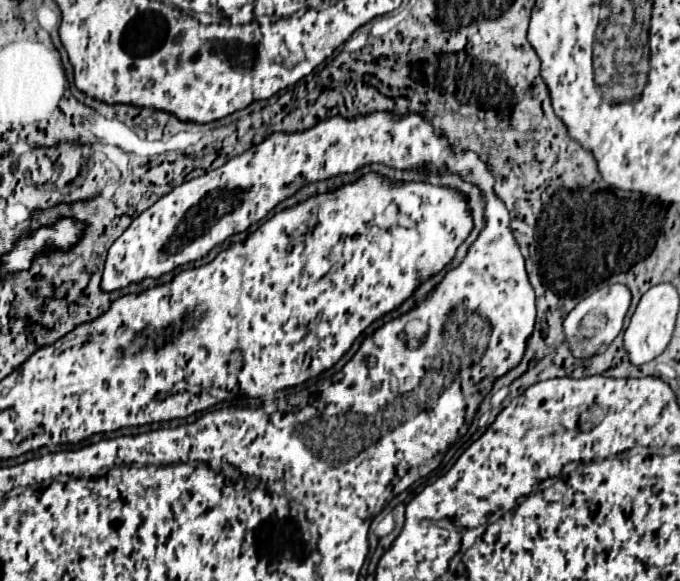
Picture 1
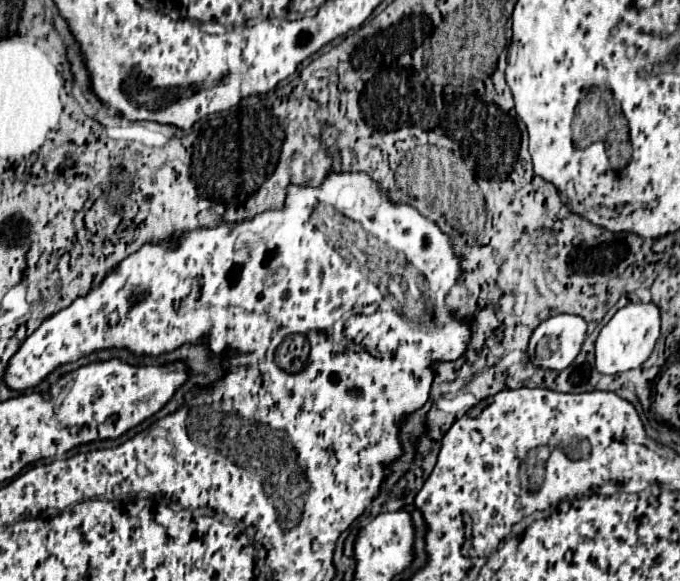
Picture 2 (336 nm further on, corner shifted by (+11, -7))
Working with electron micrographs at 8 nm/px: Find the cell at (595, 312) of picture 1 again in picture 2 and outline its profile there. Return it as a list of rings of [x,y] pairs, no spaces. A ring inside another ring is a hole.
[[[553,315],[543,321],[531,335],[531,363],[543,369],[561,371],[581,353],[587,337],[587,323],[581,315]]]

